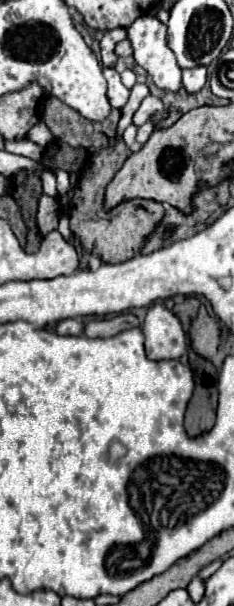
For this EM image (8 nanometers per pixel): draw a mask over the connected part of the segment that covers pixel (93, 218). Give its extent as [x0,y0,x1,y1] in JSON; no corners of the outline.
[42,97,164,263]

